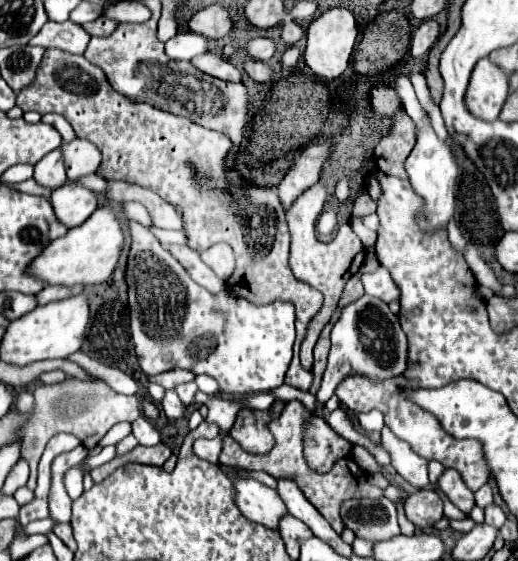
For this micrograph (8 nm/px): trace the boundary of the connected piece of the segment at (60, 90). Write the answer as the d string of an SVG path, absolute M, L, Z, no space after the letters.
M49 49L45 53L35 81L19 93L17 105L23 111L37 111L41 115L63 115L79 139L91 141L101 151L103 159L97 173L103 179L147 187L171 205L179 207L191 249L201 253L219 241L229 243L237 259L229 287L239 297L257 305L277 299L293 301L297 311L297 341L285 383L301 391L309 391L313 375L299 363L299 345L305 337L307 323L323 305L323 293L295 279L289 267L291 235L287 229L285 209L291 207L303 189L311 187L321 177L323 163L327 163L333 153L333 141L319 139L303 147L279 183L279 191L275 191L275 187L255 185L239 171L227 169L225 157L233 149L227 135L203 129L187 117L165 113L153 105L129 101L109 85L105 73L97 65L89 63L83 55L73 55L61 49Z

